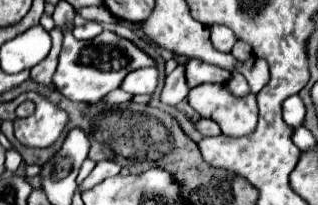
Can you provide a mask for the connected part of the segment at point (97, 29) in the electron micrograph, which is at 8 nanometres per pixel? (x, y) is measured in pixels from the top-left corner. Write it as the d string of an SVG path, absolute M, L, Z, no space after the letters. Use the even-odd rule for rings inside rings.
M87 21L85 25L73 29L73 37L75 37L75 39L83 39L83 41L87 41L87 39L97 37L101 31L103 31L103 27L101 27L99 23L95 23L95 21Z

